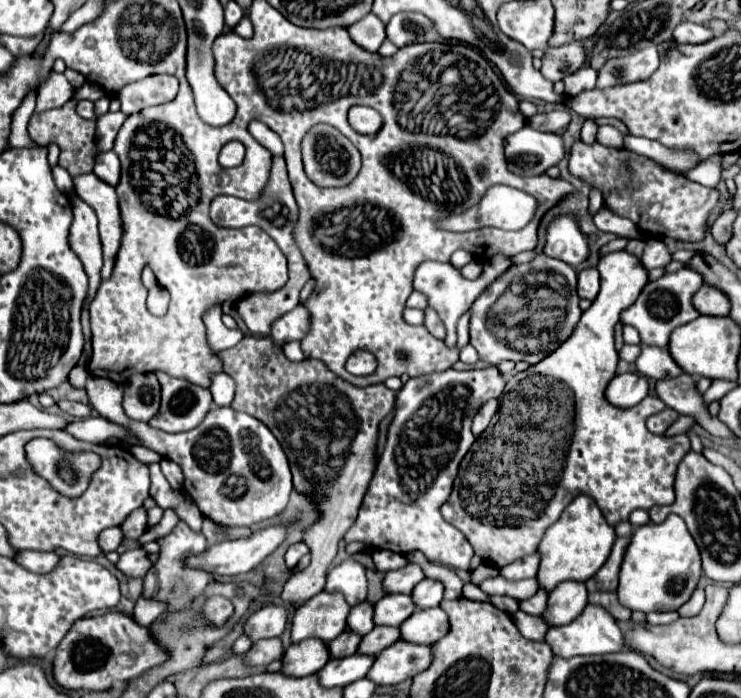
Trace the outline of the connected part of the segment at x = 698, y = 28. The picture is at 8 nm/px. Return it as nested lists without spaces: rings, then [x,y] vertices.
[[[680,23],[674,29],[674,41],[676,43],[690,43],[690,45],[698,45],[698,43],[706,43],[710,39],[714,39],[714,31],[710,31],[704,25],[698,23]]]

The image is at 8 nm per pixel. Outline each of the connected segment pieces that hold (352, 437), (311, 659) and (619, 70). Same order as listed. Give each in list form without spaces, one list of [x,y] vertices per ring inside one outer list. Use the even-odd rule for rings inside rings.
[[[268,337],[240,341],[236,347],[222,351],[220,357],[224,361],[224,371],[236,381],[236,397],[232,401],[232,407],[236,411],[250,413],[272,431],[288,457],[294,489],[298,493],[304,493],[306,497],[312,497],[320,511],[320,519],[302,531],[302,541],[310,547],[312,561],[306,569],[290,577],[280,595],[284,603],[290,603],[294,609],[298,609],[324,589],[328,567],[338,553],[338,541],[356,521],[356,513],[360,509],[362,497],[368,489],[378,461],[378,425],[394,407],[394,391],[386,389],[384,385],[370,385],[366,389],[358,389],[330,373],[326,365],[322,365],[322,361],[318,359],[304,359],[300,363],[288,361],[282,349],[274,351],[274,343],[268,341]]]
[[[304,639],[288,647],[282,659],[282,673],[292,677],[318,673],[330,659],[328,647],[320,639]]]
[[[656,45],[646,47],[634,55],[628,55],[628,57],[610,59],[600,69],[596,87],[604,89],[604,87],[612,87],[612,85],[644,81],[658,69],[658,65],[660,65],[660,51]]]

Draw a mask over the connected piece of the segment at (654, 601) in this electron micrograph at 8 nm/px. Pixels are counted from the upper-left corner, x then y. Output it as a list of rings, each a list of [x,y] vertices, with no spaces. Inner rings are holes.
[[[668,515],[660,525],[646,523],[636,527],[620,569],[618,599],[632,611],[676,611],[698,585],[702,575],[700,551],[678,515]]]

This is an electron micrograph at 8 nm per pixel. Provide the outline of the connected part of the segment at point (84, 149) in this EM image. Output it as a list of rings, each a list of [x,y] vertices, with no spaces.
[[[70,99],[66,105],[58,109],[48,109],[42,113],[34,113],[28,123],[28,133],[32,141],[36,141],[40,147],[48,147],[50,143],[56,143],[60,147],[60,161],[58,165],[64,167],[72,177],[82,173],[92,173],[98,149],[96,149],[96,121],[82,119],[76,113],[78,99]]]

